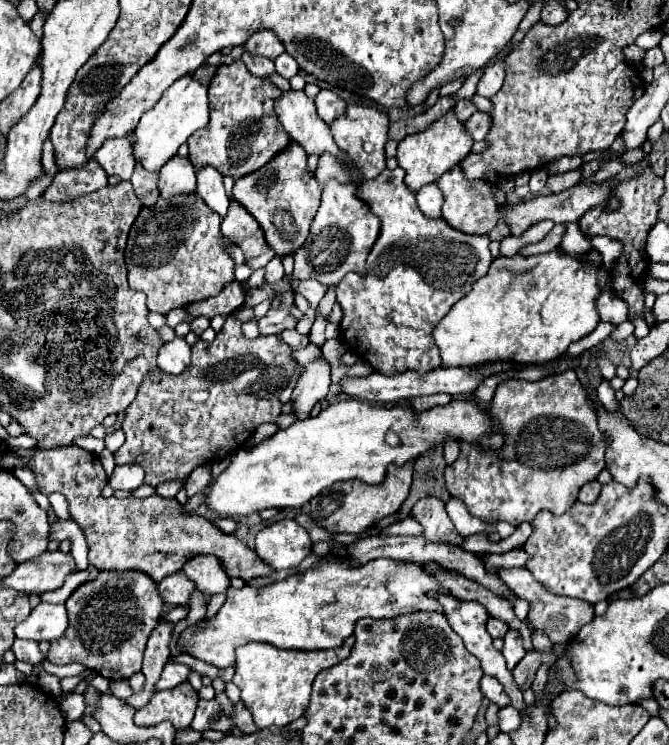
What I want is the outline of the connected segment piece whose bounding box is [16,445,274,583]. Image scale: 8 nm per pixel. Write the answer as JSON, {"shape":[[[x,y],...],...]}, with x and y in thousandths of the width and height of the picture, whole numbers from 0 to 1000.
{"shape":[[[84,600],[84,603],[24,603],[39,616],[48,616],[48,632],[54,638],[57,656],[66,664],[81,659],[102,670],[108,697],[123,707],[135,742],[132,750],[143,764],[206,764],[221,769],[233,783],[245,774],[272,764],[272,758],[287,750],[287,745],[323,745],[344,774],[359,774],[368,783],[386,774],[407,772],[410,764],[395,756],[380,737],[368,734],[353,718],[332,715],[320,702],[305,694],[275,691],[263,670],[245,670],[236,664],[218,670],[155,670],[152,654],[158,640],[152,640],[152,624],[141,608],[120,600]]]}

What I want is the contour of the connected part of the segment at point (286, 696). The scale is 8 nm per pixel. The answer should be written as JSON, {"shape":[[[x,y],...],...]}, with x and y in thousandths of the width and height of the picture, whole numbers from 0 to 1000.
{"shape":[[[523,852],[508,868],[490,874],[442,874],[442,871],[416,871],[401,863],[368,863],[353,874],[353,903],[350,919],[359,922],[359,941],[377,957],[386,979],[422,979],[430,970],[451,962],[463,941],[466,914],[475,901],[490,898],[523,879],[529,855]]]}

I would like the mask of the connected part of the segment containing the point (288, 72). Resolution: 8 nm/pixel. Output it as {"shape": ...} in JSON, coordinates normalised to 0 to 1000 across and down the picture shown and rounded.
{"shape":[[[422,71],[419,77],[413,77],[410,85],[413,85],[413,98],[422,101],[425,106],[433,106],[433,103],[439,103],[445,98],[445,85],[430,71]]]}

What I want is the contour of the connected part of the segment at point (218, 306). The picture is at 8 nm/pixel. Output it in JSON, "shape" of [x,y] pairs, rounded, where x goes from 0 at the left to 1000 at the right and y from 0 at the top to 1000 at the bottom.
{"shape":[[[347,377],[335,385],[335,391],[317,401],[305,401],[299,407],[287,407],[281,409],[281,431],[293,428],[296,423],[308,423],[311,428],[323,426],[323,423],[344,423],[350,420],[356,412],[362,412],[362,404],[365,404],[365,393],[359,388],[359,380],[356,377]]]}

